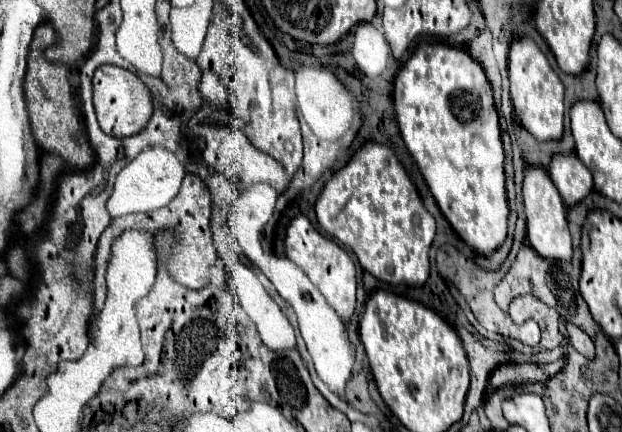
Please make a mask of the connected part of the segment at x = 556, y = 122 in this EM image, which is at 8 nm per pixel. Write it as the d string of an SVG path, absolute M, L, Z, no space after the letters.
M524 37L512 43L510 57L508 57L508 71L510 71L510 95L514 115L518 117L520 125L534 135L538 141L552 141L562 139L564 131L564 87L558 75L552 71L546 55L538 49L538 45Z

